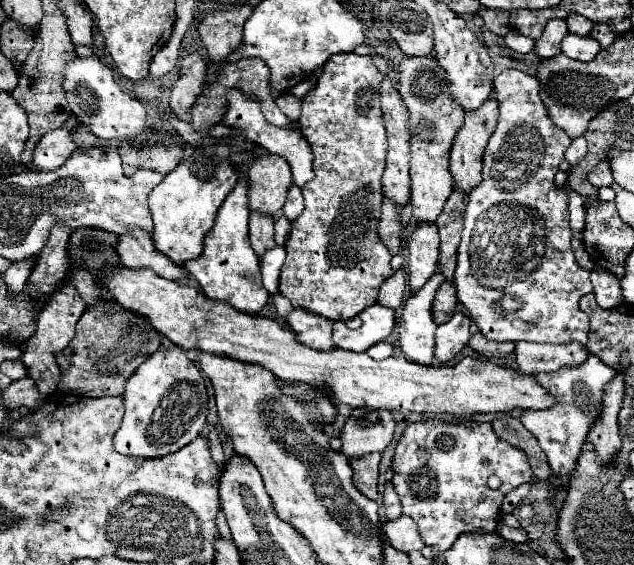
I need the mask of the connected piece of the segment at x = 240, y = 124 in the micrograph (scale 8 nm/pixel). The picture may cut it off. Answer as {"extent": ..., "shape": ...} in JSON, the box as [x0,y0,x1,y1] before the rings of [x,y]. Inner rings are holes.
{"extent":[223,90,313,188],"shape":[[[229,90],[227,92],[227,102],[229,102],[229,110],[227,114],[223,116],[223,124],[227,126],[233,126],[233,128],[239,128],[251,142],[263,146],[265,150],[269,150],[271,154],[279,154],[279,156],[285,156],[289,166],[291,166],[291,172],[293,172],[293,180],[299,188],[303,188],[309,180],[313,180],[313,152],[311,152],[311,146],[307,144],[305,136],[299,132],[299,130],[291,130],[291,128],[277,128],[277,126],[271,126],[263,114],[261,114],[261,106],[257,102],[257,98],[249,98],[247,94],[239,92],[239,90]]]}

